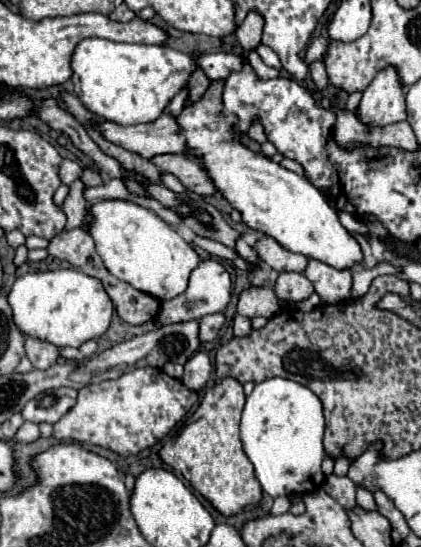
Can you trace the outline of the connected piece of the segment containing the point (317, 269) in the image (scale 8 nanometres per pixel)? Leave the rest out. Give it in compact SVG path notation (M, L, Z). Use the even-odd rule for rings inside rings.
M310 259L306 265L304 275L312 281L316 293L320 295L322 303L342 303L350 297L352 287L352 271L338 271L322 261Z

